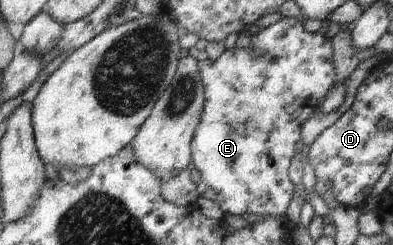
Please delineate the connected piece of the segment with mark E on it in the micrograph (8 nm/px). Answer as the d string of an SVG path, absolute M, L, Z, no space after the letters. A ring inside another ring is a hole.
M284 17L281 21L268 26L264 30L251 35L251 43L256 48L257 54L252 53L252 49L241 49L233 47L226 49L216 60L211 60L202 56L198 58L199 73L204 85L204 102L201 122L195 128L193 141L191 144L191 157L196 169L200 171L201 178L197 186L199 196L209 198L212 202L218 202L224 213L242 216L242 214L258 214L271 217L286 216L286 208L294 195L294 184L288 177L288 167L292 158L296 154L296 144L301 140L300 130L302 124L312 116L312 114L321 110L324 97L333 87L336 78L335 66L333 63L333 48L331 39L325 38L320 33L309 33L304 30L302 21L292 17Z

